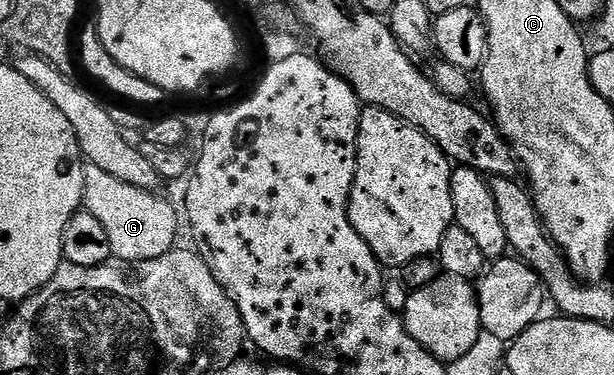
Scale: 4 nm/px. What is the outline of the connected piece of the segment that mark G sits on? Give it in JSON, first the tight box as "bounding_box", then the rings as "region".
{"bounding_box":[83,162,181,263],"region":[[[84,162],[83,172],[85,173],[85,189],[83,190],[83,207],[93,217],[97,217],[97,222],[105,229],[109,236],[109,249],[112,256],[120,263],[144,263],[153,261],[157,257],[165,257],[165,253],[176,250],[175,238],[179,235],[179,223],[181,227],[181,215],[175,212],[175,207],[167,199],[162,199],[162,194],[146,191],[137,185],[125,185],[125,181],[117,181],[117,177],[112,177],[97,165]]]}

